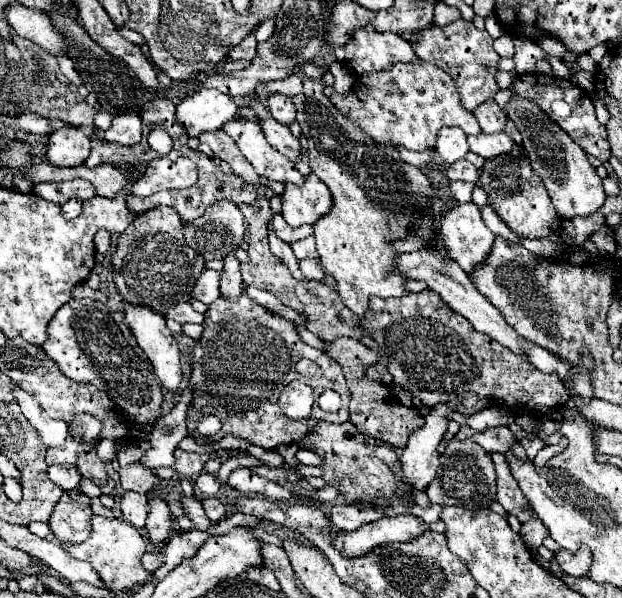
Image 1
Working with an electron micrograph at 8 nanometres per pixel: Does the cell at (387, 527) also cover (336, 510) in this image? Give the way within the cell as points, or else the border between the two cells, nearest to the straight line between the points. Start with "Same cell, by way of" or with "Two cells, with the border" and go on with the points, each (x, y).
Two cells, with the border (339, 531), (351, 532), (355, 529), (360, 528), (360, 526), (362, 526), (362, 524), (365, 524), (366, 522), (379, 520), (380, 518), (387, 516)

